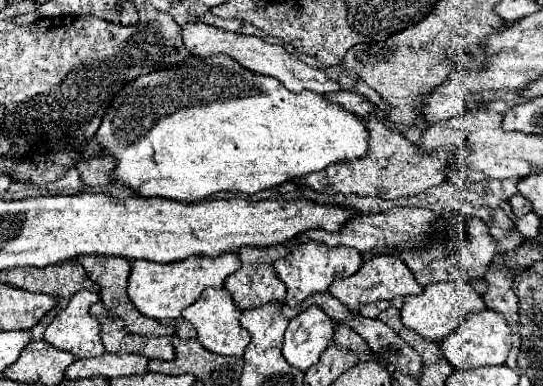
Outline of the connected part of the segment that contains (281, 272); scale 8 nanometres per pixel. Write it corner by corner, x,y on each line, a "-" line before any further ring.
307,241
301,245
295,245
287,257
275,261
275,271
281,281
287,285
287,297
285,303
299,305
305,301
307,295
313,295
317,291
327,291
327,285
331,285
339,277
349,277
359,271
361,267
361,253
353,247
327,247
319,241

